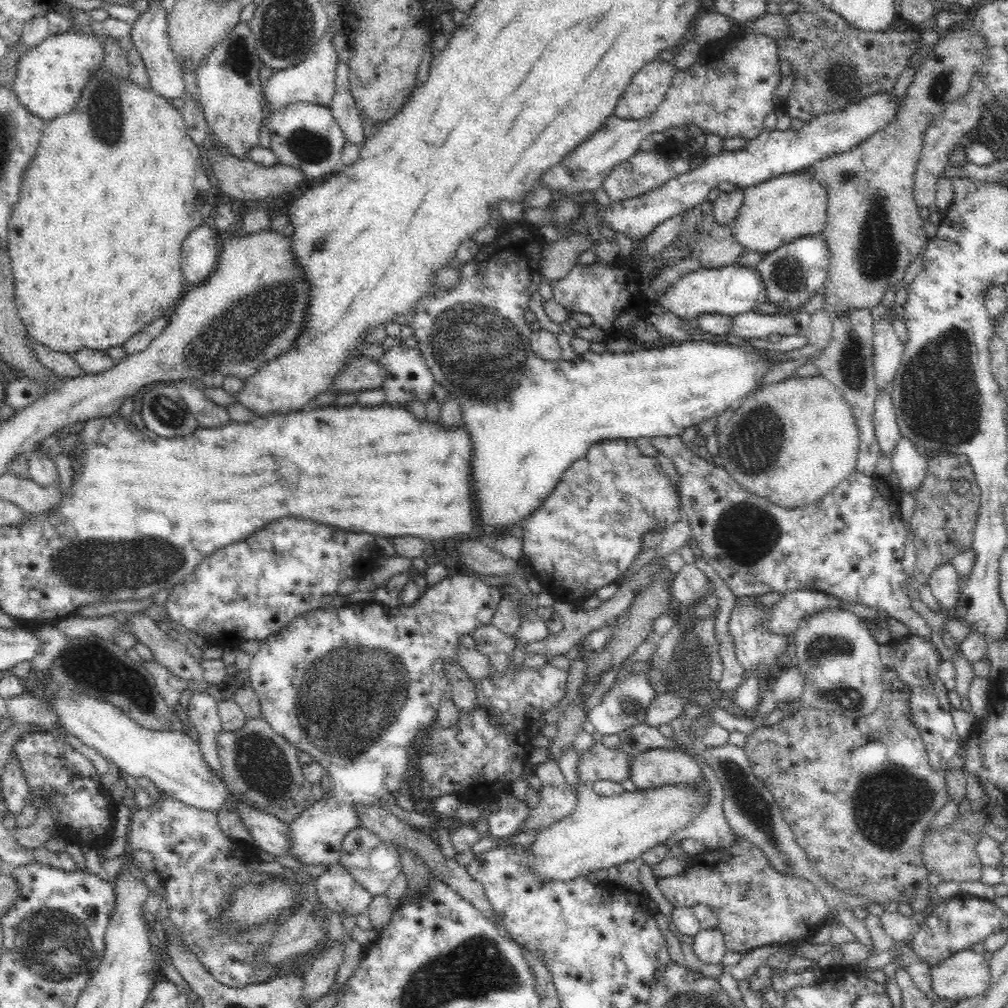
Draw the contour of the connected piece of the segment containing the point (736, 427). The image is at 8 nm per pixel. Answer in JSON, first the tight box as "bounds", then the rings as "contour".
{"bounds":[717,376,860,508],"contour":[[[824,376],[791,377],[776,384],[764,384],[736,406],[717,441],[723,458],[722,466],[744,490],[788,508],[806,506],[824,498],[856,471],[860,444],[851,406]]]}

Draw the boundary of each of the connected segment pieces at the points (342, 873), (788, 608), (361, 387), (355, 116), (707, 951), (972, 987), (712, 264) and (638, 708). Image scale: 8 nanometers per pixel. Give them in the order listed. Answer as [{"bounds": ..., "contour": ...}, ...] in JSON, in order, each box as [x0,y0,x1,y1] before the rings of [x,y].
[{"bounds":[315,862,373,916],"contour":[[[339,862],[315,879],[322,908],[350,916],[367,914],[373,895],[355,881],[350,871]]]},{"bounds":[764,590,839,635],"contour":[[[798,590],[786,593],[786,596],[772,606],[772,614],[764,620],[772,632],[794,635],[800,622],[813,613],[823,609],[838,608],[839,598],[822,592]]]},{"bounds":[329,354,388,393],"contour":[[[362,354],[350,360],[343,369],[329,388],[330,392],[344,393],[345,391],[359,392],[380,389],[388,378],[386,369],[379,363],[378,359]]]},{"bounds":[330,61,366,148],"contour":[[[347,61],[336,62],[334,72],[336,73],[336,90],[334,99],[332,99],[332,106],[330,106],[332,115],[335,122],[340,126],[348,144],[360,148],[366,144],[366,137],[364,137],[365,122],[360,117],[361,113],[358,111],[349,89]]]},{"bounds":[690,927,727,964],"contour":[[[719,927],[701,928],[690,941],[698,960],[708,964],[720,964],[727,952],[725,938]]]},{"bounds":[931,949,990,1001],"contour":[[[973,949],[956,954],[931,968],[931,987],[937,998],[961,1001],[982,994],[990,982],[989,964]]]},{"bounds":[678,200,748,269],"contour":[[[708,200],[693,206],[683,216],[684,228],[678,236],[680,239],[694,239],[694,245],[689,252],[690,257],[697,258],[704,269],[718,268],[738,263],[740,258],[748,252],[734,237],[732,226],[721,226],[714,221],[714,211]]]},{"bounds":[588,667,657,736],"contour":[[[629,667],[619,675],[614,684],[603,694],[596,708],[588,715],[588,725],[591,730],[596,730],[602,736],[613,735],[628,730],[636,724],[645,723],[648,705],[657,694],[648,683],[646,674],[628,671]]]}]

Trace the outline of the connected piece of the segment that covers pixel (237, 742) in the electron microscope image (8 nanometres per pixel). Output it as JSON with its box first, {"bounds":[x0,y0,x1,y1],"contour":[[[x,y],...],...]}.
{"bounds":[216,718,326,825],"contour":[[[247,718],[242,728],[220,731],[216,751],[222,765],[221,773],[228,791],[237,801],[252,803],[264,813],[272,814],[289,825],[315,802],[322,801],[326,790],[320,784],[310,783],[298,763],[298,749],[288,743],[260,718]]]}

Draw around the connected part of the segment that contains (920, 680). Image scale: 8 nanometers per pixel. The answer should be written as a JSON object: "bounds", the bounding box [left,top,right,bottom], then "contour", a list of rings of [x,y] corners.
{"bounds":[879,634,962,772],"contour":[[[910,634],[901,639],[891,639],[887,644],[880,645],[879,656],[885,667],[893,670],[909,688],[910,715],[916,727],[920,729],[930,769],[946,772],[962,741],[956,733],[953,722],[952,712],[955,709],[948,697],[949,690],[937,673],[938,665],[944,662],[939,650],[931,639],[918,637],[918,634]]]}

